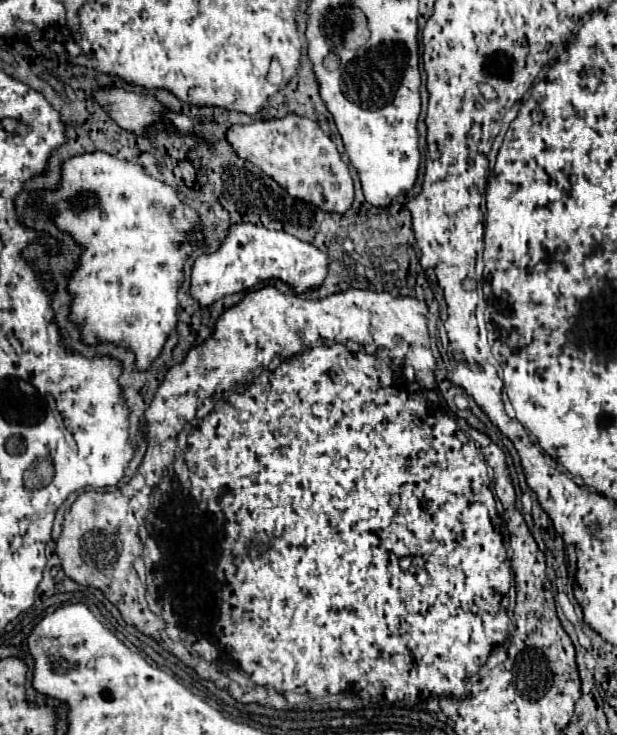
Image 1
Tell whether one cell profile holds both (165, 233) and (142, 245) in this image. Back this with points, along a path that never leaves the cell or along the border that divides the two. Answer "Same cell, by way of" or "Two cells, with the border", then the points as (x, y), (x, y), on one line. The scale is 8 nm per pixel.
Same cell, by way of (153, 238)

